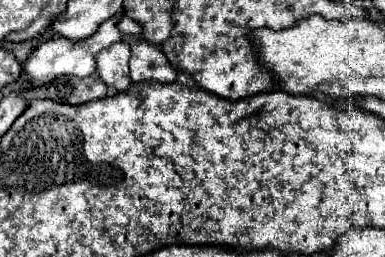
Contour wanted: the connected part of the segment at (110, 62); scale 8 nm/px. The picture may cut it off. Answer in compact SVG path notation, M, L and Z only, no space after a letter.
M118 42L108 46L96 56L96 72L108 84L114 86L118 92L128 90L132 84L128 76L128 60L130 60L130 46L126 42Z

